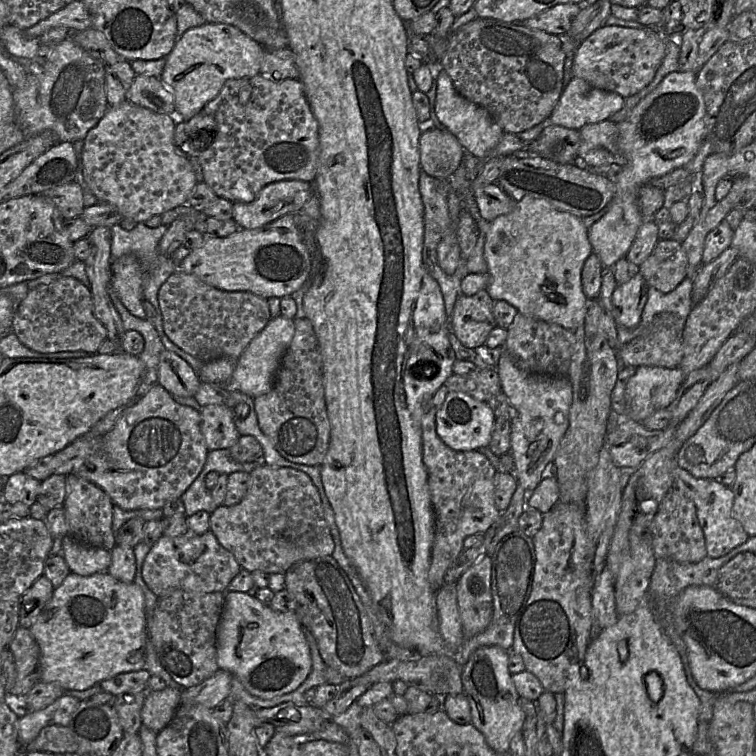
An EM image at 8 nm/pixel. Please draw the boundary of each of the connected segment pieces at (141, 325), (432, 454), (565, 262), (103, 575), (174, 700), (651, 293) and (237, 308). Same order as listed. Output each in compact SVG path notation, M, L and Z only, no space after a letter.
M109 287L109 297L119 313L125 331L135 330L144 339L144 349L138 356L145 365L142 385L158 384L158 365L161 354L166 350L156 328L149 320L142 320L133 316L123 305L116 292Z
M444 384L424 406L422 428L422 458L428 473L428 486L435 515L435 537L431 551L428 580L438 592L444 583L446 571L462 551L464 539L475 533L484 533L498 519L500 511L494 501L497 469L480 451L456 451L448 447L436 431L436 413L449 390Z
M524 197L511 212L489 222L484 245L489 275L486 291L494 301L504 300L527 317L574 331L583 324L588 307L581 277L584 263L591 253L588 229L581 217L559 211L542 200Z
M70 572L63 583L55 588L51 600L38 616L36 622L29 629L40 648L40 681L56 684L65 691L83 691L96 684L111 679L121 673L129 673L144 669L146 663L146 645L148 639L147 619L145 615L145 597L142 589L135 582L124 583L117 580L108 572L100 572L91 576L80 576Z
M167 686L160 691L148 691L142 709L142 725L158 734L173 719L180 705L180 690Z
M693 277L685 278L674 290L662 293L656 288L648 287L648 299L641 315L640 323L632 329L616 323L619 346L629 343L632 339L648 331L655 316L668 312L675 314L683 322L693 308L691 299Z
M177 270L161 286L158 302L167 337L203 362L222 357L238 359L271 319L267 299L250 292L222 291Z

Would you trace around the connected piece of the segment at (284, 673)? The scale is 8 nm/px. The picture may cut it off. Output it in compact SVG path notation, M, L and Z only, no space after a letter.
M226 592L217 629L219 669L237 678L252 695L272 699L297 689L312 668L309 645L294 611L276 612L247 592Z

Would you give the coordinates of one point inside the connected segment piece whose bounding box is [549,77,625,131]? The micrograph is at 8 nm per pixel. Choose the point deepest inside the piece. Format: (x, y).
(580, 103)

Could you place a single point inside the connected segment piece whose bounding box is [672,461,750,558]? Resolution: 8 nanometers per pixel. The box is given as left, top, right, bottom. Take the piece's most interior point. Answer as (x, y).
(713, 500)

